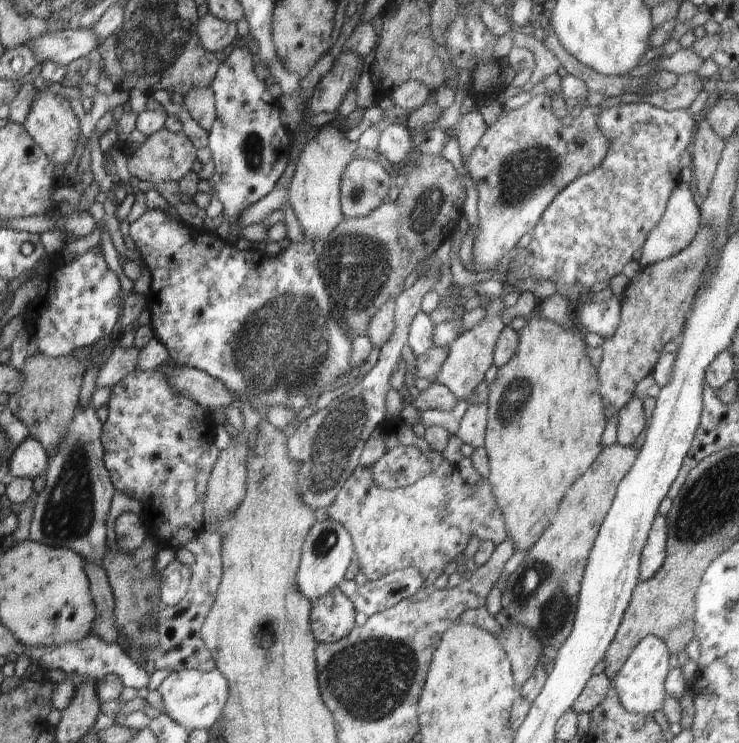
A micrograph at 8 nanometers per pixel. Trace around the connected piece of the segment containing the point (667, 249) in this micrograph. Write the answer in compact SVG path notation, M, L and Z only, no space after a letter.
M686 184L675 187L660 223L649 233L642 246L642 257L638 260L641 267L667 260L683 252L694 241L701 226L701 212L694 202L693 194L693 188Z

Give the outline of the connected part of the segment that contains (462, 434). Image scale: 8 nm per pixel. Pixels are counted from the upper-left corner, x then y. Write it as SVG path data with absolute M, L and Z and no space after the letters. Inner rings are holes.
M474 404L462 416L458 426L457 437L462 443L479 448L485 444L487 428L487 404Z

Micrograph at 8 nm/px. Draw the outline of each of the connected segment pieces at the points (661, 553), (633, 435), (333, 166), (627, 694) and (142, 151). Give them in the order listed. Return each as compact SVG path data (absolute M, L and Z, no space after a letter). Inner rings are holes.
M664 512L654 520L650 535L641 553L639 581L647 582L663 566L667 548L667 519Z
M633 396L627 406L618 412L617 426L617 443L624 447L632 447L636 444L638 436L646 426L642 400Z
M324 126L302 150L288 188L287 200L302 227L305 240L318 243L334 232L336 226L345 220L341 212L340 182L348 164L356 158L355 152L358 148L358 142L348 134Z
M648 636L640 640L624 667L611 678L612 686L625 710L643 716L653 716L664 709L667 696L665 681L672 669L669 664L670 656L668 648L658 638Z
M163 127L154 135L148 137L141 148L134 154L128 154L128 169L131 176L139 181L150 183L165 183L167 181L179 182L193 166L197 159L197 150L192 146L188 136L183 132L172 133Z

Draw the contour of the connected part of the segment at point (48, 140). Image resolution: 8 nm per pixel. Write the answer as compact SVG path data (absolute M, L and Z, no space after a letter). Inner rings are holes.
M37 90L37 98L27 115L23 125L28 135L45 152L46 157L55 165L68 165L72 160L77 146L78 139L81 136L81 123L70 106L69 98L62 95L53 95L52 93Z

